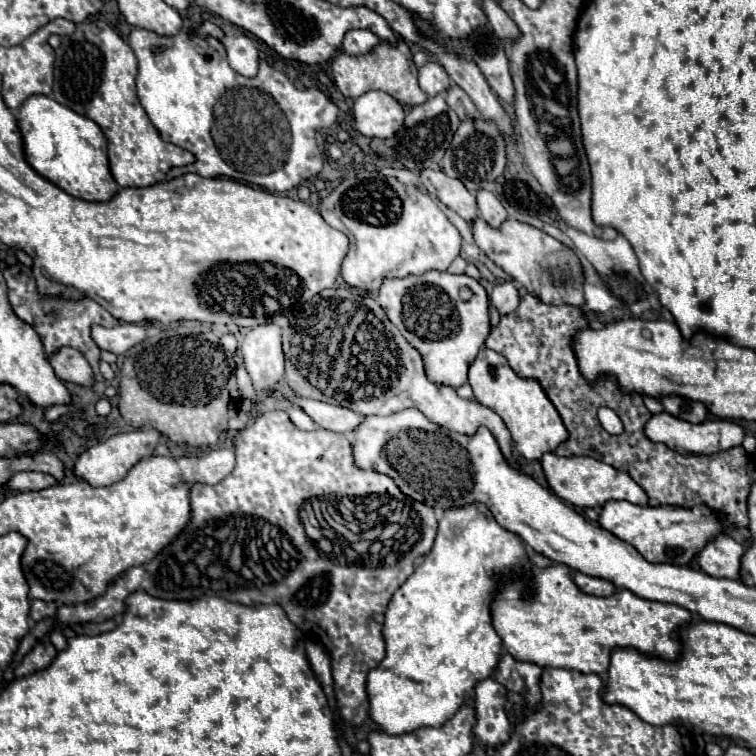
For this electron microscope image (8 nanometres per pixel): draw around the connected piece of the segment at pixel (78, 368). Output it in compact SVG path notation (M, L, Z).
M60 348L52 356L48 356L56 376L64 382L80 384L80 386L92 386L94 384L94 374L88 364L88 360L72 348Z

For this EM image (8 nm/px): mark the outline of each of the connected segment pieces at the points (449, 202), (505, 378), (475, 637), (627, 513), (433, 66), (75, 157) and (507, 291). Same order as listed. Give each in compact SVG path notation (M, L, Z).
M426 168L420 172L420 180L428 192L436 194L442 204L460 214L466 222L478 216L478 204L474 194L458 180L446 176L440 168Z
M482 348L470 366L468 384L472 386L476 400L492 408L504 420L506 428L512 434L514 448L526 460L540 460L542 454L554 452L568 438L568 430L540 382L536 378L516 376L516 372L508 366L508 360L502 354L490 348Z
M472 502L444 510L430 554L400 590L396 590L386 610L386 658L368 674L366 690L370 698L370 716L384 732L404 734L420 726L442 726L468 698L472 698L476 684L494 674L502 656L502 638L492 626L492 602L502 582L530 576L530 572L532 562L528 548L514 532L498 526L486 504Z
M610 500L602 506L598 522L604 530L632 544L648 562L668 562L678 566L688 566L708 542L712 542L716 536L724 534L726 528L730 528L728 518L706 504L684 508L684 506L636 506L630 502Z
M428 60L428 62L420 68L418 82L420 82L420 88L422 88L428 96L436 96L436 94L442 94L442 92L448 90L448 86L450 86L450 76L446 74L446 70L444 70L438 62Z
M32 96L20 108L18 124L28 164L66 194L88 202L108 202L118 192L118 184L108 168L108 142L94 120L76 114L48 96Z
M500 282L500 284L494 286L492 296L490 296L490 302L498 308L500 314L514 312L516 306L518 306L518 302L520 302L518 288L512 282Z

